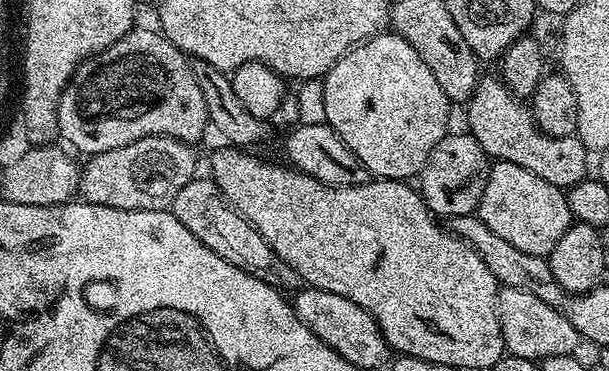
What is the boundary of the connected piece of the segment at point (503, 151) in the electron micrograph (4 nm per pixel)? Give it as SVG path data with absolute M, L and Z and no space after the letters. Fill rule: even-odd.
M483 77L470 101L465 103L468 133L484 148L491 159L520 164L528 172L536 172L540 180L563 188L574 186L588 177L586 158L588 151L576 136L553 138L534 122L534 111L523 99L514 97L505 83L497 77Z

